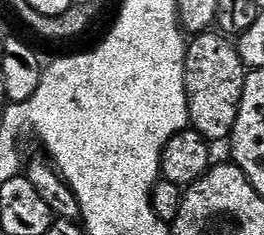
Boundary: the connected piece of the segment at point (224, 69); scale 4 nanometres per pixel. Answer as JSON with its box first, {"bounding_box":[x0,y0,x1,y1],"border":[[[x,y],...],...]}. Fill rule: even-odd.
{"bounding_box":[186,30,248,141],"border":[[[217,30],[195,34],[189,40],[186,49],[186,96],[190,127],[199,131],[207,141],[229,140],[233,136],[247,74],[248,68],[240,61],[237,46]]]}

